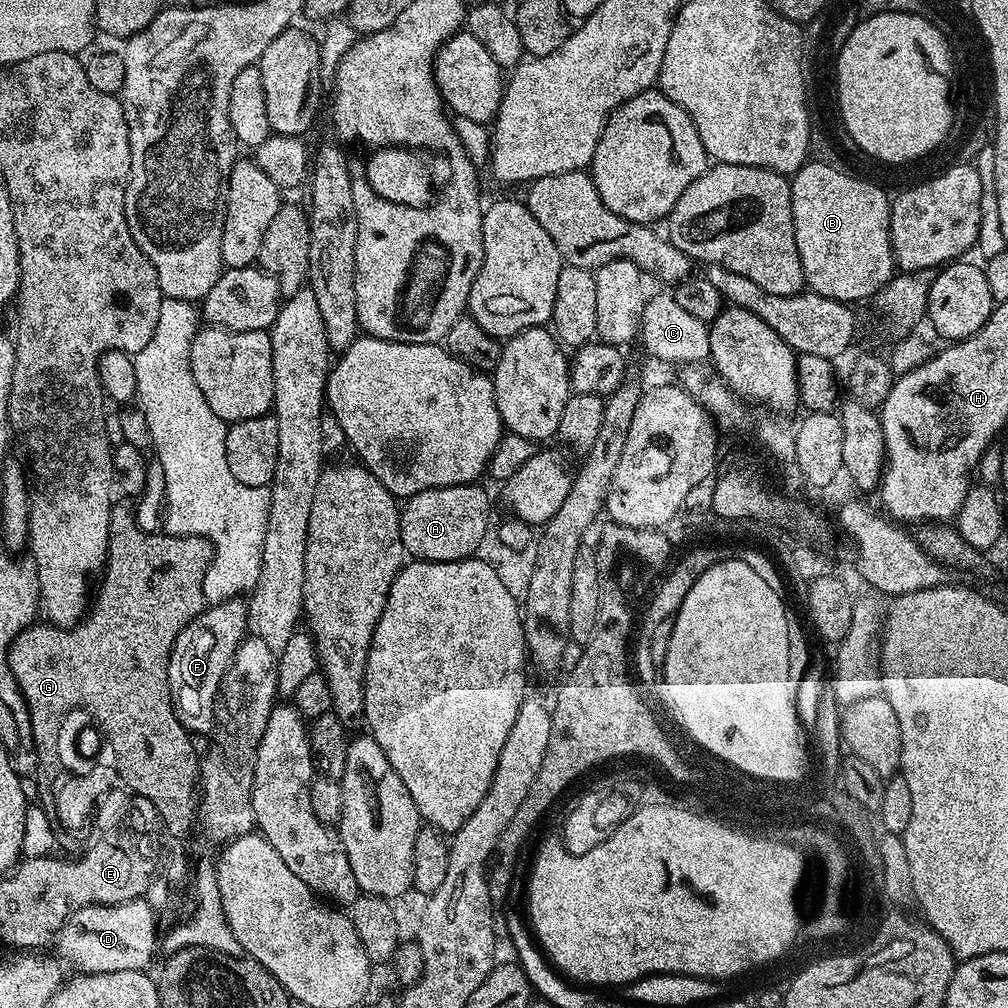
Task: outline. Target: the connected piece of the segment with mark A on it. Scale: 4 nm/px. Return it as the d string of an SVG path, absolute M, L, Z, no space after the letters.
M473 482L445 488L431 488L407 497L400 508L400 537L404 543L405 553L416 560L430 562L454 562L475 557L478 542L490 527L488 519L492 516L488 496L479 488L480 486L479 483Z

